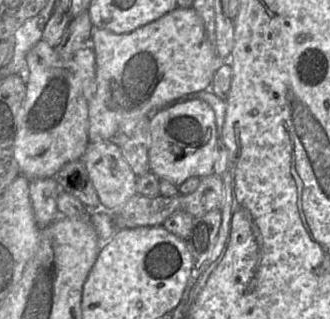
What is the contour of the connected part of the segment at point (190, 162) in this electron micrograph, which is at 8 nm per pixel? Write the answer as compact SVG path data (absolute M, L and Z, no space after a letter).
M202 99L176 101L161 108L149 118L150 138L148 148L150 172L159 179L167 179L177 187L190 177L204 177L214 173L218 140L216 118L212 107Z

